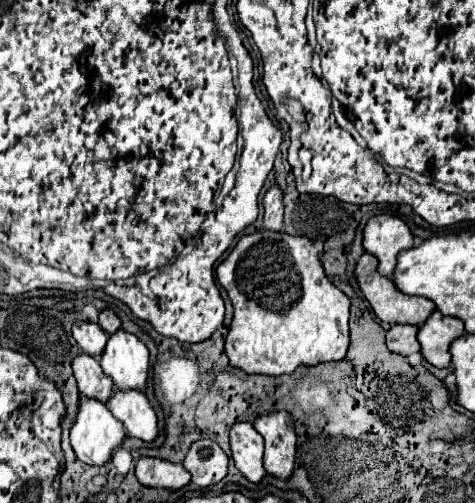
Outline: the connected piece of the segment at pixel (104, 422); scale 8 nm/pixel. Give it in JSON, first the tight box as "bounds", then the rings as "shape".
{"bounds":[69,398,125,466],"shape":[[[81,398],[69,438],[79,460],[101,466],[125,438],[125,428],[103,402]]]}

